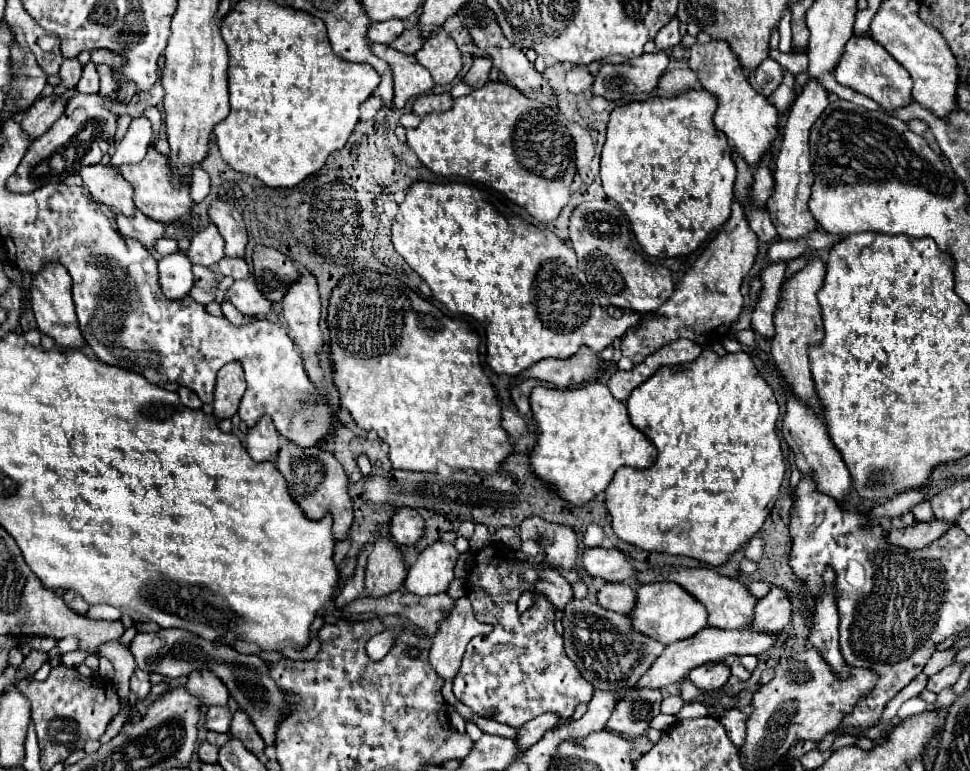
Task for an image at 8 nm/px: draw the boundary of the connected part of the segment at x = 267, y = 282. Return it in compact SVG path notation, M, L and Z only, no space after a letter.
M258 245L254 249L254 281L268 301L280 303L286 287L300 275L296 265L276 249Z

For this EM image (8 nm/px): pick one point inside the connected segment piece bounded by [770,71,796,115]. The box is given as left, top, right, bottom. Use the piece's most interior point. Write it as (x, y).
(784, 95)

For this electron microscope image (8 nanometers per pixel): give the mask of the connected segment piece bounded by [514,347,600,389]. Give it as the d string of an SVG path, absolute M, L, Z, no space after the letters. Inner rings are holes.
M582 347L582 351L578 351L578 355L570 359L544 359L542 363L536 363L534 367L522 371L514 383L534 377L538 381L550 381L556 387L566 389L568 385L594 377L598 367L600 367L600 357L594 355L588 347Z

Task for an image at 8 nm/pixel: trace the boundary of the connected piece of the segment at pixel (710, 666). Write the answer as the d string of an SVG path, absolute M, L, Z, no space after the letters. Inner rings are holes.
M704 663L688 673L688 679L702 691L712 693L718 691L730 677L730 669L722 667L722 663Z

